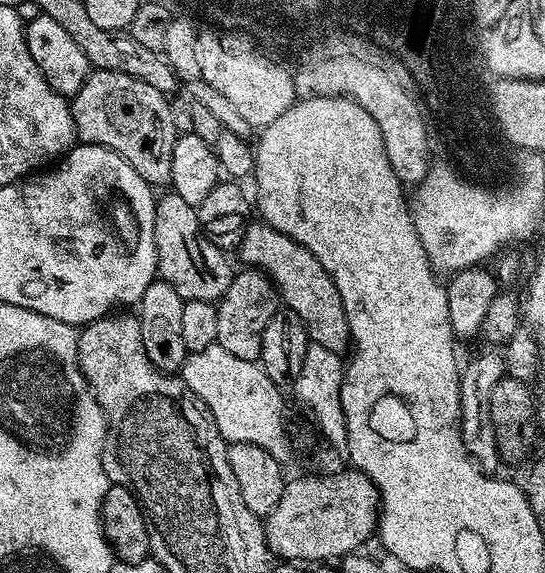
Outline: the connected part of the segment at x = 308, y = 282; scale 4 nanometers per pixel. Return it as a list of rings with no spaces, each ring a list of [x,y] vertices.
[[[250,224],[245,228],[239,247],[240,254],[246,267],[256,268],[272,280],[280,301],[289,313],[303,320],[310,343],[316,344],[322,350],[330,350],[332,354],[344,355],[350,349],[347,312],[343,312],[339,288],[335,288],[323,264],[319,264],[319,260],[315,260],[315,256],[311,256],[311,252],[303,248],[303,244],[291,240],[291,236],[283,236],[283,232],[270,226]]]

